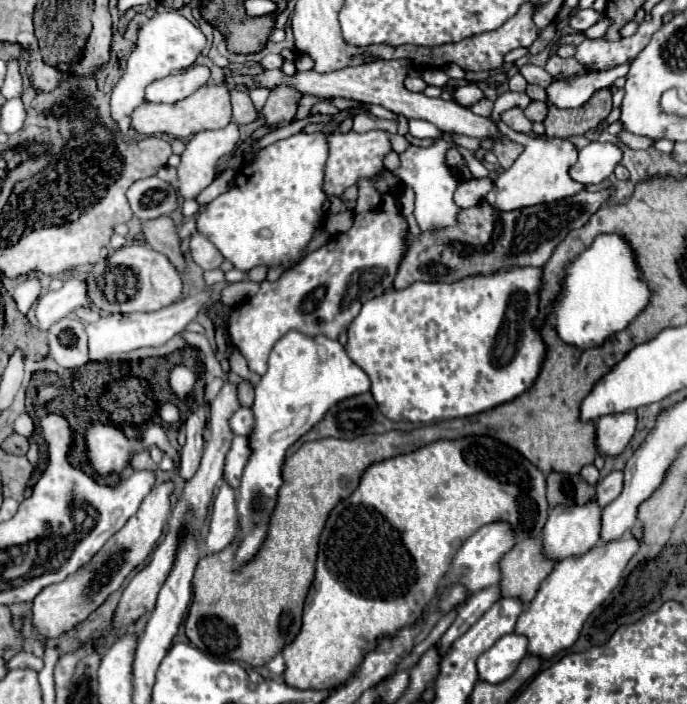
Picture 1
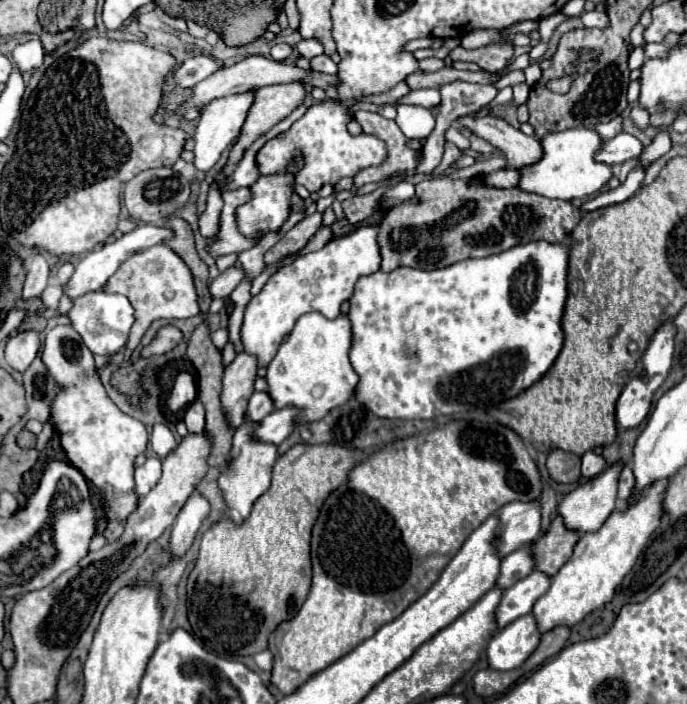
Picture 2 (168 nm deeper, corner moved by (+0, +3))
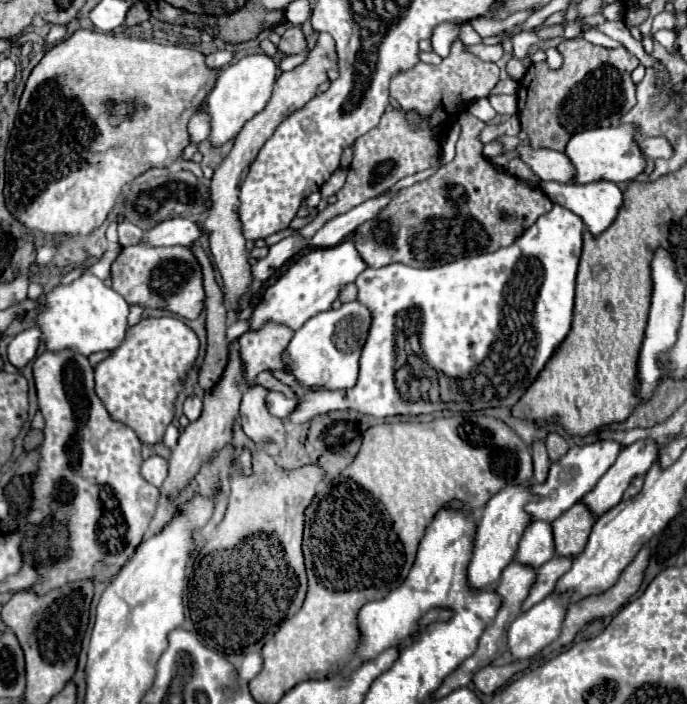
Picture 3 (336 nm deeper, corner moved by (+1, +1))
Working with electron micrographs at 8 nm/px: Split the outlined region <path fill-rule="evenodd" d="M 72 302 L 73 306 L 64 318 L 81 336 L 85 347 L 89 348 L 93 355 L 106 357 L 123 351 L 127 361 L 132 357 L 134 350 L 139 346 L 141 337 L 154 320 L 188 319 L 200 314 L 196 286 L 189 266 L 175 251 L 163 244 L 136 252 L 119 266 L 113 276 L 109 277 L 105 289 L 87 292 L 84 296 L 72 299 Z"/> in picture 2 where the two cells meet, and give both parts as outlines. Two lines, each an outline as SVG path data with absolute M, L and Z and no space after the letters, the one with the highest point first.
M163 244L136 252L125 260L113 276L109 277L105 291L122 294L134 308L135 322L123 351L127 361L132 357L134 350L139 346L141 337L154 320L188 319L200 314L196 286L189 266L175 251Z
M101 289L78 296L77 299L72 299L72 302L73 306L64 318L73 330L78 332L85 347L89 348L93 355L109 357L124 351L128 338L130 338L130 330L135 322L134 308L127 297Z

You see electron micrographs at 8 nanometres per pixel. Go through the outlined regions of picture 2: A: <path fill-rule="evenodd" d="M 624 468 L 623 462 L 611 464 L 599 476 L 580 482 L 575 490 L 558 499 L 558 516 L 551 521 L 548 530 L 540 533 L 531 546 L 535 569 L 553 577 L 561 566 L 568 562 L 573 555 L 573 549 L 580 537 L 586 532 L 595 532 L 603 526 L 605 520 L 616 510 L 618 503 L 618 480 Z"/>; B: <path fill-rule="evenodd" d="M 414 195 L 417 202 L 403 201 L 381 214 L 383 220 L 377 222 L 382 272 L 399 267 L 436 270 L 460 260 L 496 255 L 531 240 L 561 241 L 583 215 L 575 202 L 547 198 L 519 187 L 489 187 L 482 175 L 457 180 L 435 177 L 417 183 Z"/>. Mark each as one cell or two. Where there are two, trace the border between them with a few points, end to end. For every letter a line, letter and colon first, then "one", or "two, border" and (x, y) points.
A: two, border (558, 515), (561, 516), (566, 527), (576, 529), (582, 534)
B: one

